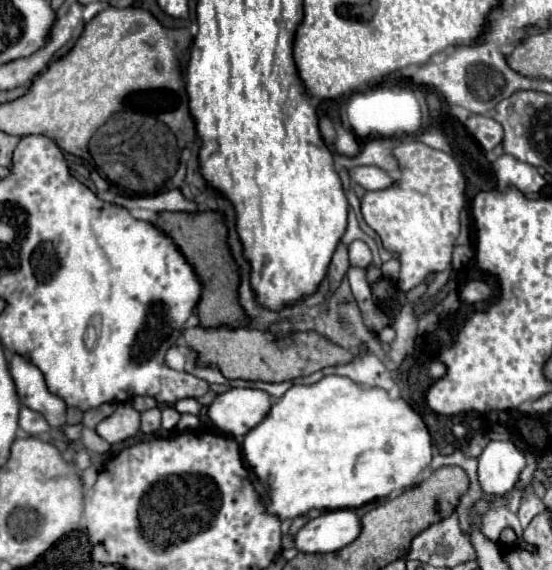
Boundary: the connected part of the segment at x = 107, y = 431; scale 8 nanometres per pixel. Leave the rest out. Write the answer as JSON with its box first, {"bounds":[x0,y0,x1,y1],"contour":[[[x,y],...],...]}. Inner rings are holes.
{"bounds":[96,404,140,444],"contour":[[[118,404],[116,412],[96,426],[96,432],[108,444],[116,444],[134,436],[138,428],[140,428],[140,414],[130,404]]]}

